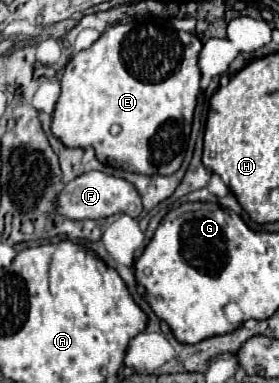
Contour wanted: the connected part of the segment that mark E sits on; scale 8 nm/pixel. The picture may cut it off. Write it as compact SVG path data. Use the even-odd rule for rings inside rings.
M151 17L107 27L89 49L75 53L67 63L61 75L61 97L53 113L53 135L59 137L65 147L93 147L95 153L99 153L97 159L107 165L111 163L111 167L143 175L175 173L185 157L199 93L199 51L201 41L197 35L177 31L169 23ZM113 123L121 125L121 133L115 137L109 133Z

